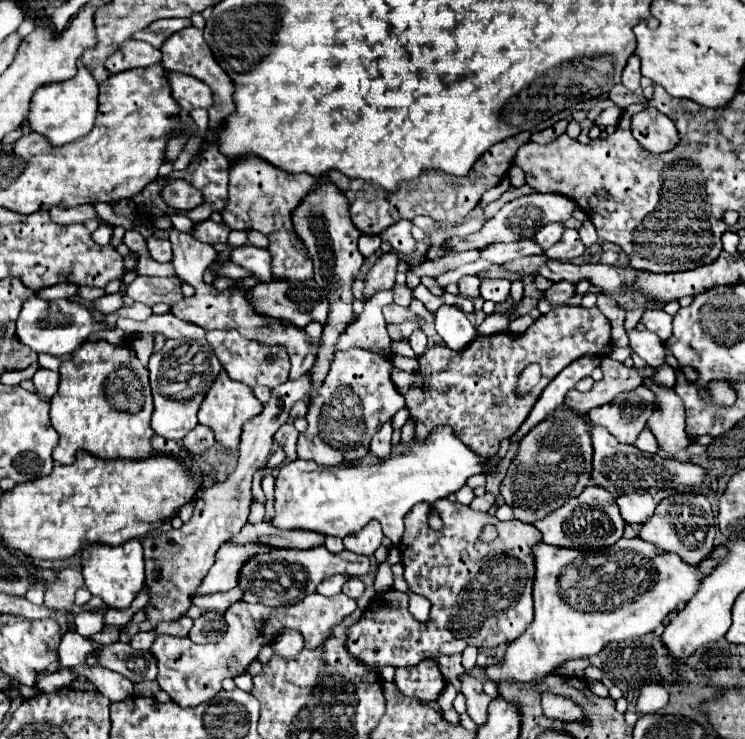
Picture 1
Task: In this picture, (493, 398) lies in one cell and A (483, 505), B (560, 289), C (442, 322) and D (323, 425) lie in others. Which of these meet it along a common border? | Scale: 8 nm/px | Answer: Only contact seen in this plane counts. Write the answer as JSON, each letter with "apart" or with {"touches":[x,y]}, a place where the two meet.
{"A":"apart","B":{"touches":[562,304]},"C":{"touches":[463,348]},"D":{"touches":[407,373]}}

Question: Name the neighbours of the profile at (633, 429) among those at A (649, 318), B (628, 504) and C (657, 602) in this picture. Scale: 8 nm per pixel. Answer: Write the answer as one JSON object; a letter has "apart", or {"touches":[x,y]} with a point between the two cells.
{"A":"apart","B":"apart","C":"apart"}

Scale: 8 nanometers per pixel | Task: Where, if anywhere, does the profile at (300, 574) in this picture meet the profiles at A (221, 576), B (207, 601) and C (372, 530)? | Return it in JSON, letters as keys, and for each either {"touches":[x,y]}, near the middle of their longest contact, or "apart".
{"A":{"touches":[250,559]},"B":{"touches":[242,591]},"C":{"touches":[358,553]}}

